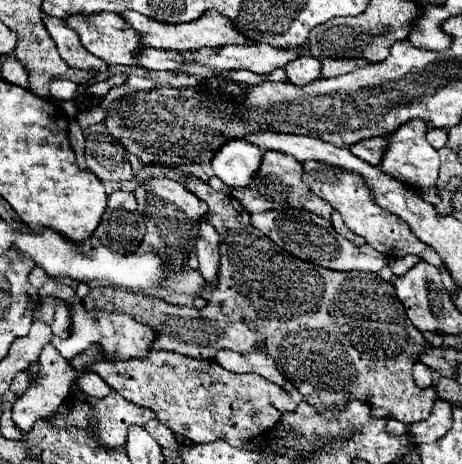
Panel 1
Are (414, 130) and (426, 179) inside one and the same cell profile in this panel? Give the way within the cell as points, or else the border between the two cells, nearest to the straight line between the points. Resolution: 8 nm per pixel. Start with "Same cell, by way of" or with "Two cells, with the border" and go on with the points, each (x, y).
Same cell, by way of (417, 155)

